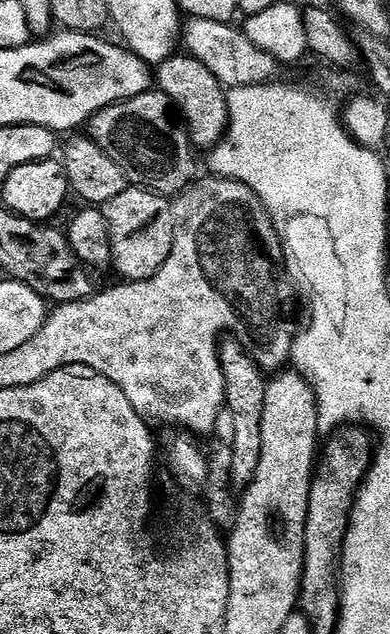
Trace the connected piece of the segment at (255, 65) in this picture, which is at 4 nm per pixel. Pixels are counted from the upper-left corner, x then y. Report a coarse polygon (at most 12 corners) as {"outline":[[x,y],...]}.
{"outline":[[190,18],[186,51],[225,88],[268,83],[276,59],[230,23]]}

